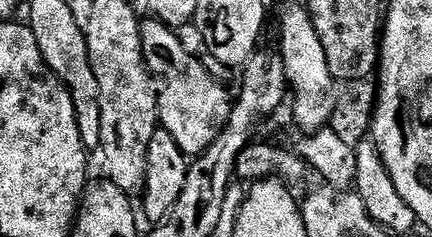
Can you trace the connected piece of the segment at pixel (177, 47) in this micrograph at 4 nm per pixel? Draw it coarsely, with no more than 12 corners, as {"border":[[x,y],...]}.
{"border":[[142,19],[160,127],[196,158],[231,92],[161,19]]}

